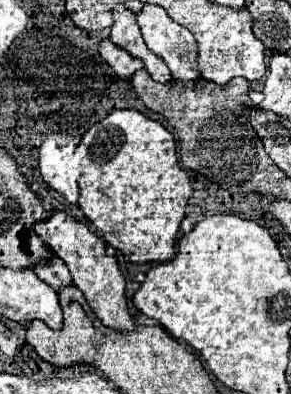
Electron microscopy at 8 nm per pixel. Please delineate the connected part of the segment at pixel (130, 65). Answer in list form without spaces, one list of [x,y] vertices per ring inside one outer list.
[[[104,39],[104,41],[100,43],[100,55],[102,55],[102,59],[114,69],[114,73],[116,73],[120,79],[124,79],[124,81],[130,81],[136,71],[144,69],[142,61],[130,57],[124,49],[116,47],[110,39]]]

